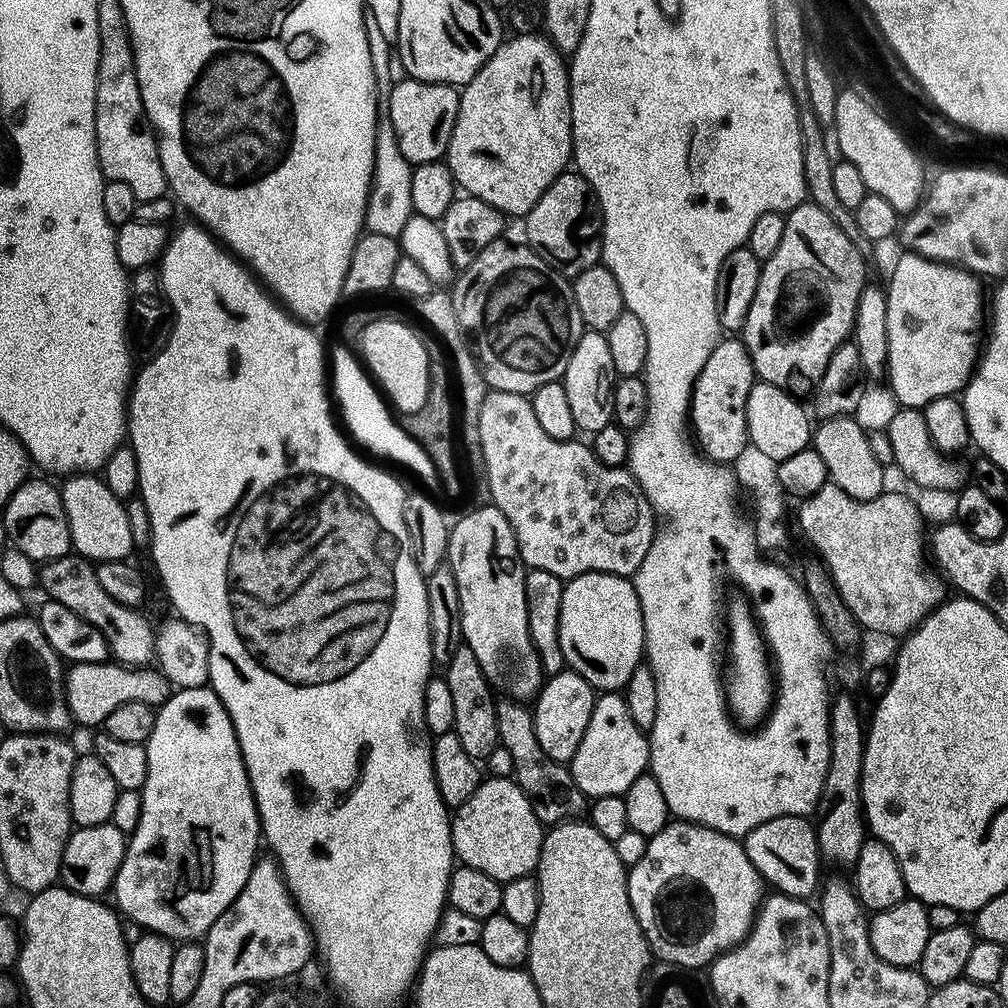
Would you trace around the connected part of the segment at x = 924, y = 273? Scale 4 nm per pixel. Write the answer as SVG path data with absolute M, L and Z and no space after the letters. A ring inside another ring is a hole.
M905 251L904 256L896 260L896 265L892 268L892 277L886 283L886 338L888 339L888 366L886 369L886 384L891 389L899 407L924 409L934 398L943 396L956 396L967 384L973 372L976 370L978 357L982 351L982 325L986 320L986 292L981 277L966 271L964 268L958 268L955 264L943 264L940 260L927 260L925 256L920 256L917 252Z

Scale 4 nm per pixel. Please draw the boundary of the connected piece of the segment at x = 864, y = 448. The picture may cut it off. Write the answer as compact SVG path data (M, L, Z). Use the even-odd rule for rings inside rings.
M851 415L821 419L814 428L814 447L818 454L822 454L822 462L826 462L829 481L855 500L873 500L884 493L884 466L880 464L874 444L868 438L869 433Z

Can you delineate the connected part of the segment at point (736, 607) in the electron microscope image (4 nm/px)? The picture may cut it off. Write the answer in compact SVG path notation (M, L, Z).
M739 599L726 608L726 699L729 713L741 725L756 726L767 717L772 707L774 668L770 663L770 649L764 643L764 634L756 622L751 603Z

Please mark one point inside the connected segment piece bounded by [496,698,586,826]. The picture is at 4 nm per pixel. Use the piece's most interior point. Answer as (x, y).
(555, 797)

